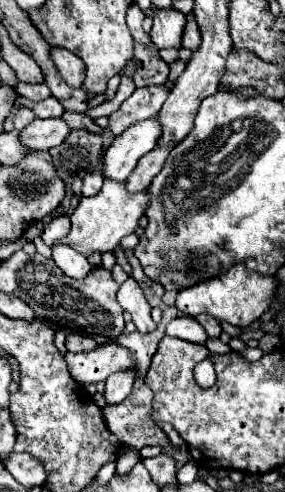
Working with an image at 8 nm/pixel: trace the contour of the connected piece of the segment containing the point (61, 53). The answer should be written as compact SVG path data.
M51 48L51 58L61 74L61 78L69 86L81 86L85 80L85 64L79 56L63 48Z

